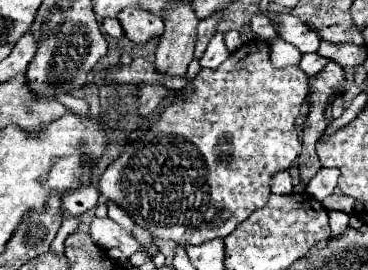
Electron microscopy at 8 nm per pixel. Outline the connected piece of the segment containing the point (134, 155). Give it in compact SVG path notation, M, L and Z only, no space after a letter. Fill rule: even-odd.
M253 41L249 45L243 45L241 49L233 51L225 63L221 63L217 69L201 69L187 85L187 89L177 91L171 101L167 101L155 123L151 125L151 129L147 129L141 137L137 137L135 141L129 141L127 147L123 149L123 153L107 167L107 171L103 173L101 181L99 181L99 191L113 201L115 205L119 205L123 211L127 211L127 215L143 229L147 229L155 239L163 239L163 241L173 241L175 245L201 245L213 239L225 239L227 235L231 235L235 231L237 225L241 225L255 209L263 207L271 195L269 189L269 179L273 173L289 169L291 163L299 157L301 153L301 141L299 141L299 133L295 129L295 121L299 115L299 109L305 101L307 95L307 75L303 71L299 71L299 67L285 67L285 69L277 69L271 65L269 61L269 45L263 41Z

